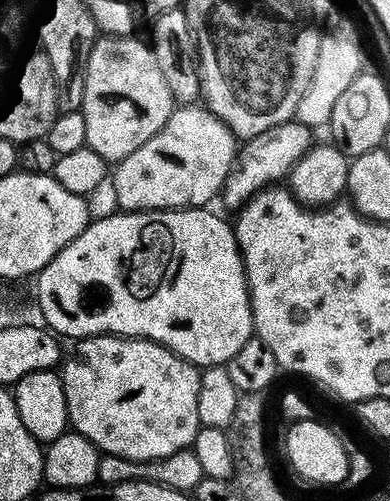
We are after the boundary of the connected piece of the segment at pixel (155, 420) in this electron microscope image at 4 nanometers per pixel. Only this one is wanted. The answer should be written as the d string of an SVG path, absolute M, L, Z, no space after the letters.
M95 335L83 337L77 342L74 354L67 356L60 365L60 376L66 406L70 416L70 425L73 432L84 435L103 454L111 457L123 457L129 461L163 461L171 457L176 451L188 449L193 446L194 437L199 431L198 416L196 415L196 399L200 395L200 369L199 366L190 364L183 357L177 357L171 349L165 349L160 343L149 341L146 337L120 337L117 335Z

